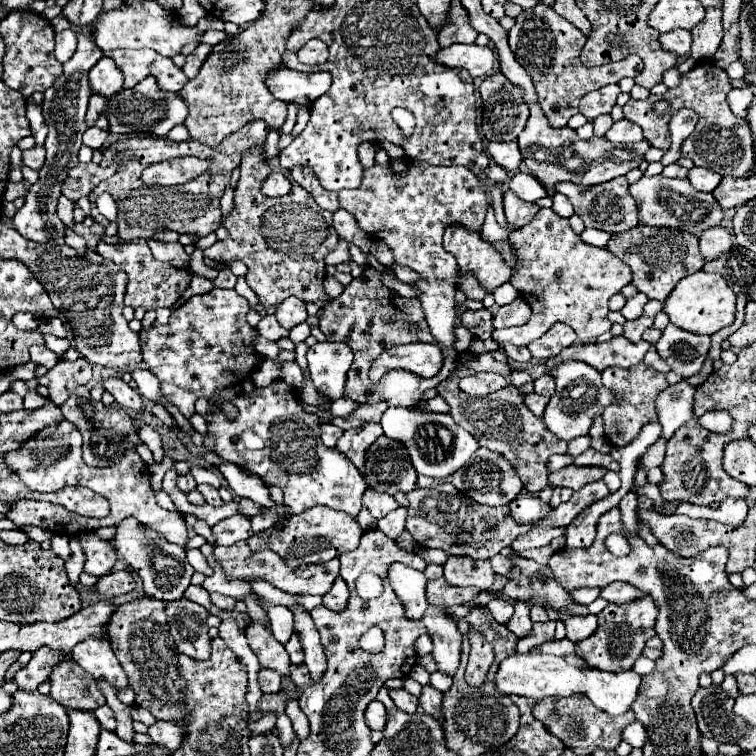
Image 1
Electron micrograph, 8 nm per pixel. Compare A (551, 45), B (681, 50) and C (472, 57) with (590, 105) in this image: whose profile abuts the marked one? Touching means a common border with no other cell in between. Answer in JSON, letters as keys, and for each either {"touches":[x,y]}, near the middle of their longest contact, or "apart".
{"A":{"touches":[591,91]},"B":"apart","C":"apart"}

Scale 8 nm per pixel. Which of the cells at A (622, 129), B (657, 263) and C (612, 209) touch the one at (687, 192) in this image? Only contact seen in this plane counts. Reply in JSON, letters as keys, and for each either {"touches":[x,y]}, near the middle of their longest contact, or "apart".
{"A":"apart","B":{"touches":[670,227]},"C":{"touches":[635,202]}}

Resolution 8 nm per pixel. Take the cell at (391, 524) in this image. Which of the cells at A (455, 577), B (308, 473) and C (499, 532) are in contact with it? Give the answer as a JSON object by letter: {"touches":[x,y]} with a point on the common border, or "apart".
{"A":"apart","B":"apart","C":{"touches":[405,519]}}

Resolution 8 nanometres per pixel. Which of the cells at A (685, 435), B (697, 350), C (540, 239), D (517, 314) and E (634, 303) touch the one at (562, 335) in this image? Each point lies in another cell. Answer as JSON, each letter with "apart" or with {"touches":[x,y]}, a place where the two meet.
{"A":"apart","B":"apart","C":{"touches":[555,323]},"D":"apart","E":"apart"}

